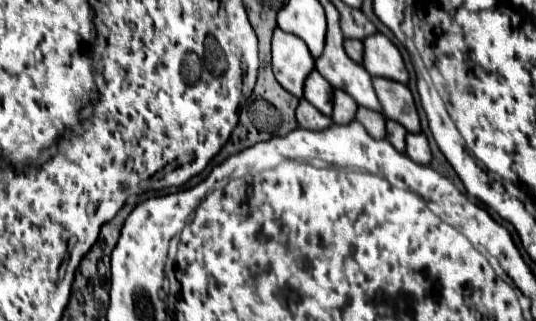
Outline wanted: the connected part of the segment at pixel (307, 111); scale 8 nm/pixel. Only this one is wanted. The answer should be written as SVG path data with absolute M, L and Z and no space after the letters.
M306 99L300 101L300 107L296 111L296 119L302 129L310 129L310 131L322 131L332 125L332 119L322 115L320 111L316 111L316 107L312 107Z

